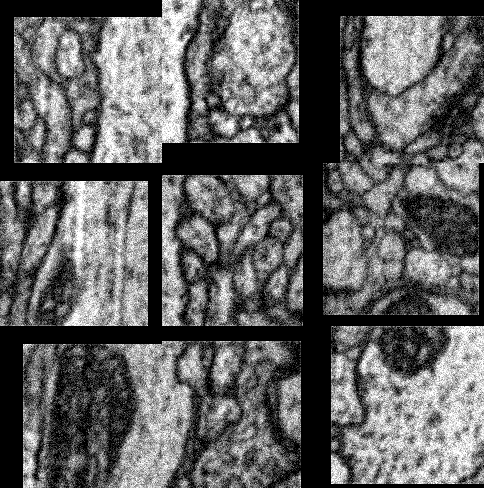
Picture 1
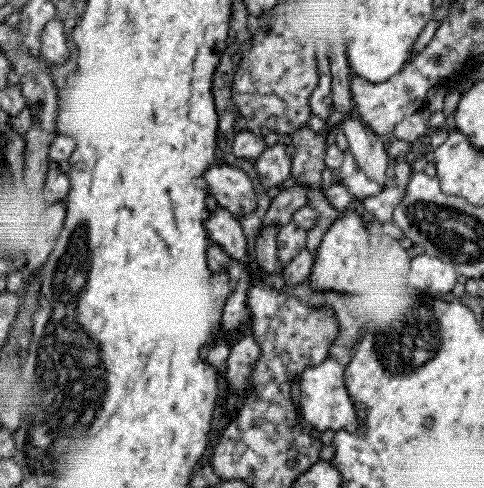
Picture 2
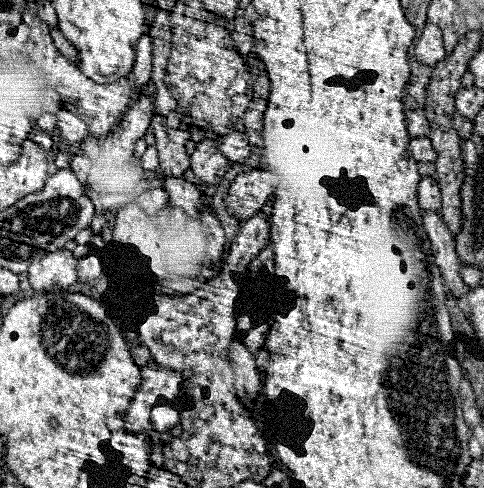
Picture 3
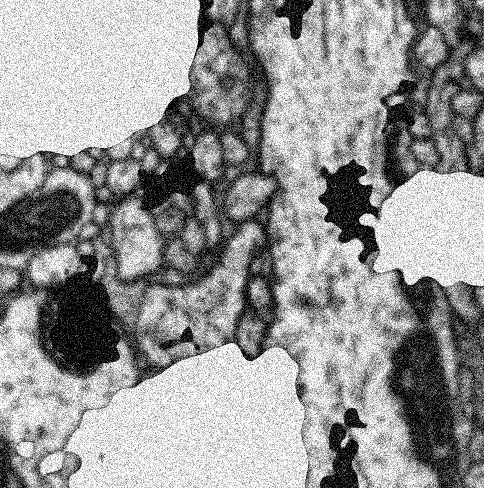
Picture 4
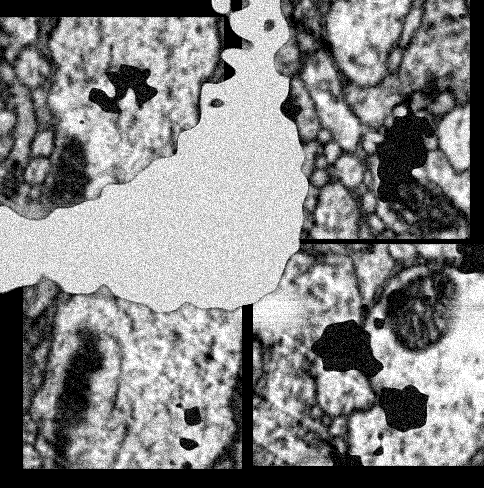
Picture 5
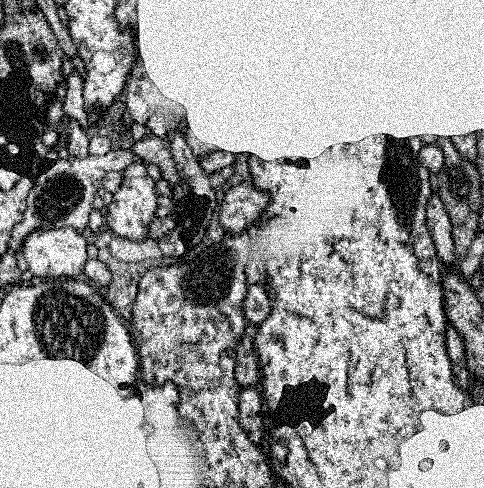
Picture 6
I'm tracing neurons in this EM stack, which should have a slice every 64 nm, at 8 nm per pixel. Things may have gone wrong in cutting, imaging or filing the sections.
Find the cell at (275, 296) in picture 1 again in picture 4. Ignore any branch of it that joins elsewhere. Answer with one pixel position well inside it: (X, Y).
(182, 260)

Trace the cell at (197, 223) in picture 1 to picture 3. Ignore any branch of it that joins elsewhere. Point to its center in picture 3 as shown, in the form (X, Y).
(220, 446)

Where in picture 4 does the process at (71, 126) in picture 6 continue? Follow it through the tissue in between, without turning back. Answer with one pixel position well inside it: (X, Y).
(81, 161)

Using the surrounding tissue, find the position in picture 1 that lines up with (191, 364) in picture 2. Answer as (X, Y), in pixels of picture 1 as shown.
(169, 380)

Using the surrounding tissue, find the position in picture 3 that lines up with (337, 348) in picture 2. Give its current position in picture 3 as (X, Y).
(146, 348)

